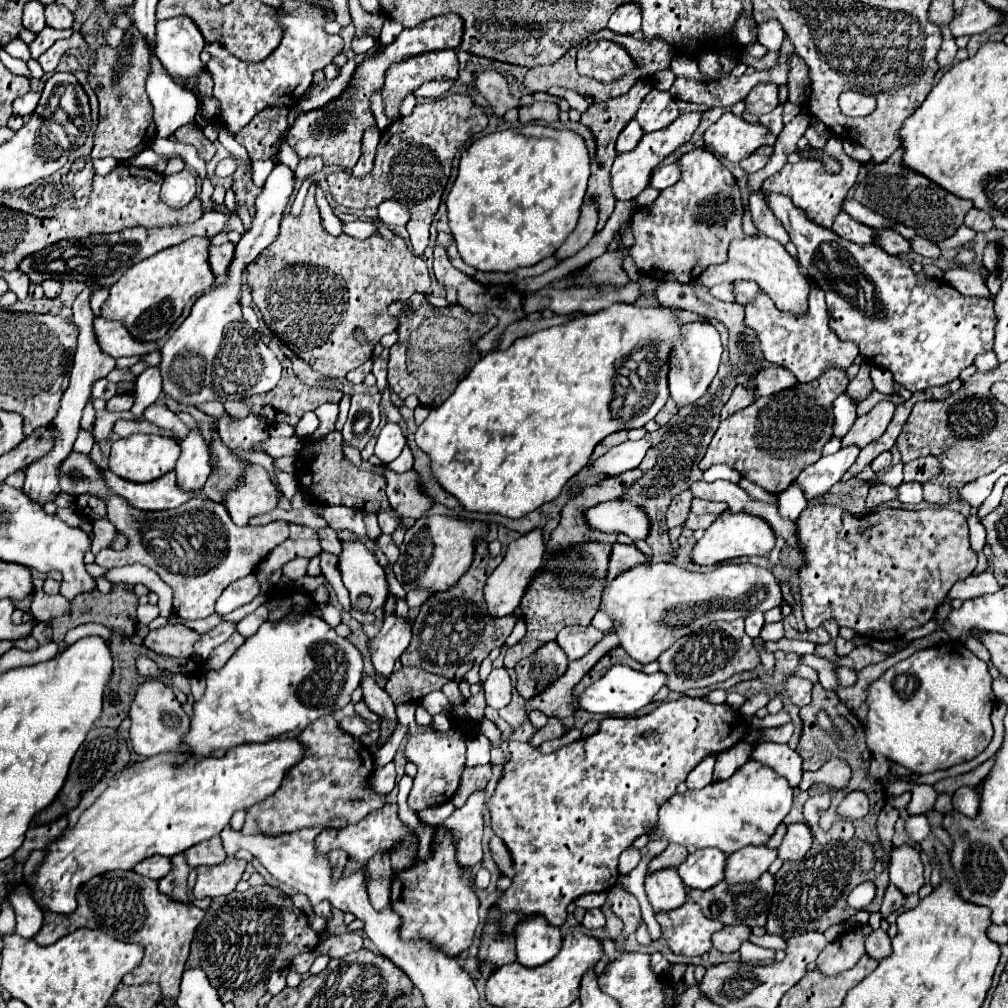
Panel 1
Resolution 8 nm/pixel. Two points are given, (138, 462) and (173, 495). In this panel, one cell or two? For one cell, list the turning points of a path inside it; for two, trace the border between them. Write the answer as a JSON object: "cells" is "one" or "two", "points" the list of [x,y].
{"cells":"two","points":[[108,469],[114,475],[134,483],[149,483],[174,470]]}

